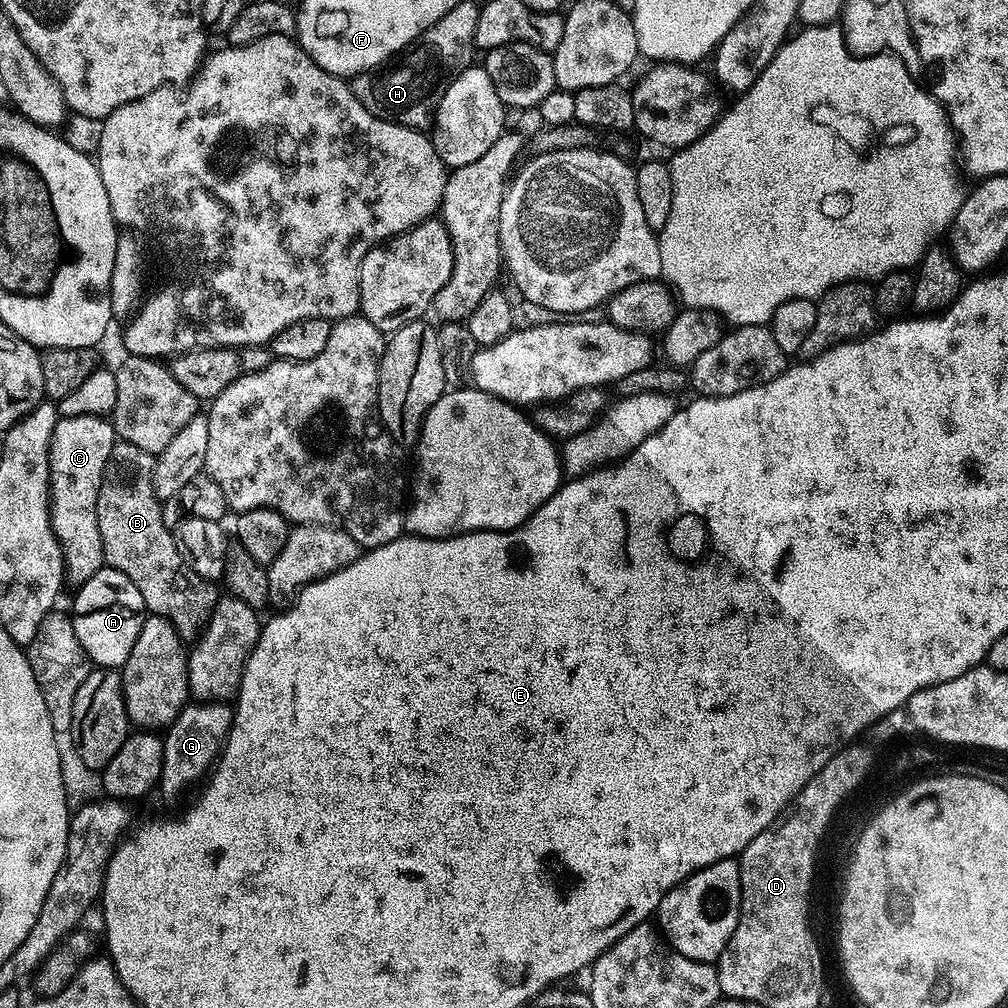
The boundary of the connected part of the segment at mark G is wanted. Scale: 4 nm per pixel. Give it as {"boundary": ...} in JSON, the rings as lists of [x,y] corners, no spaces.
{"boundary":[[[189,702],[174,723],[168,725],[162,736],[162,774],[158,785],[158,792],[166,799],[178,799],[195,780],[203,781],[213,771],[232,730],[233,711],[228,702]]]}

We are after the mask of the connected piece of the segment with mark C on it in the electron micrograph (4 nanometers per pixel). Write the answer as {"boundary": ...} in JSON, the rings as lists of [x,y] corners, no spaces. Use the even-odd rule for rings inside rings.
{"boundary":[[[103,415],[60,416],[50,434],[48,513],[52,515],[52,529],[64,555],[64,574],[67,583],[72,586],[90,582],[90,578],[105,567],[96,507],[106,462],[110,458],[110,450],[114,450],[117,443],[112,421]]]}

